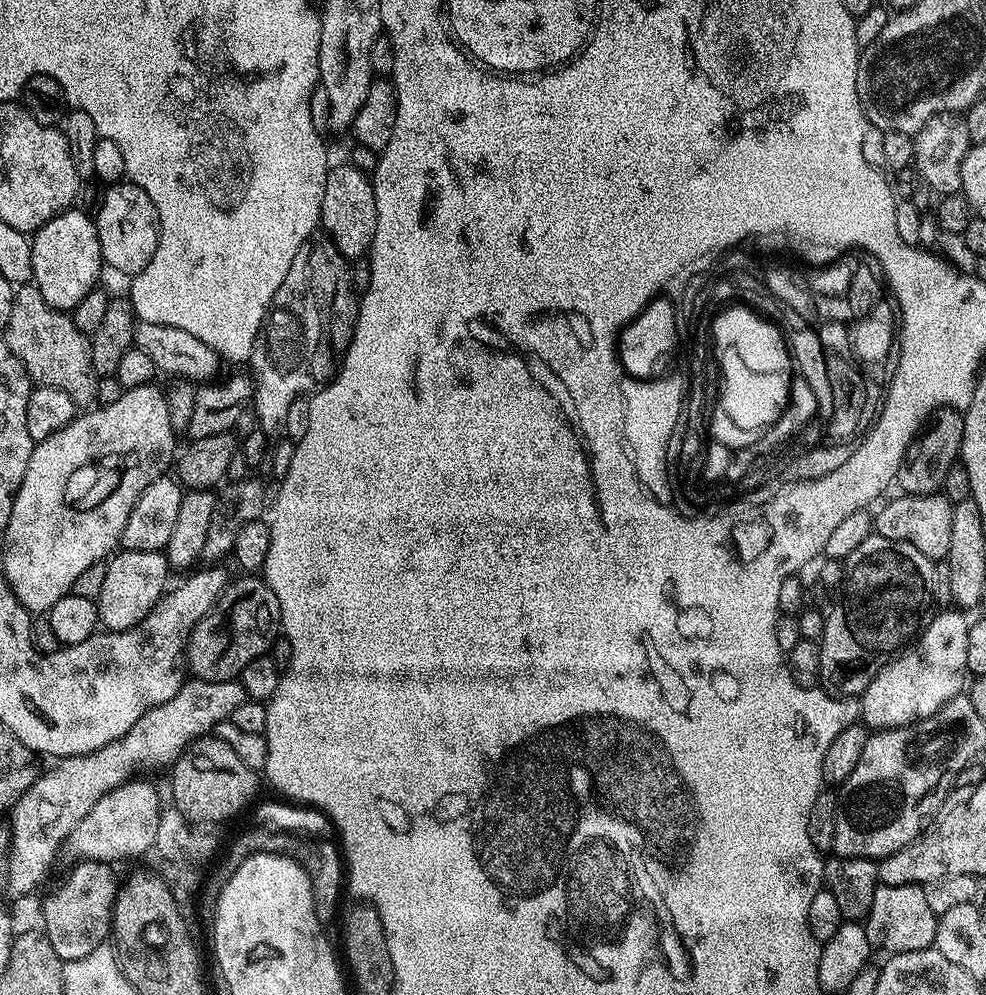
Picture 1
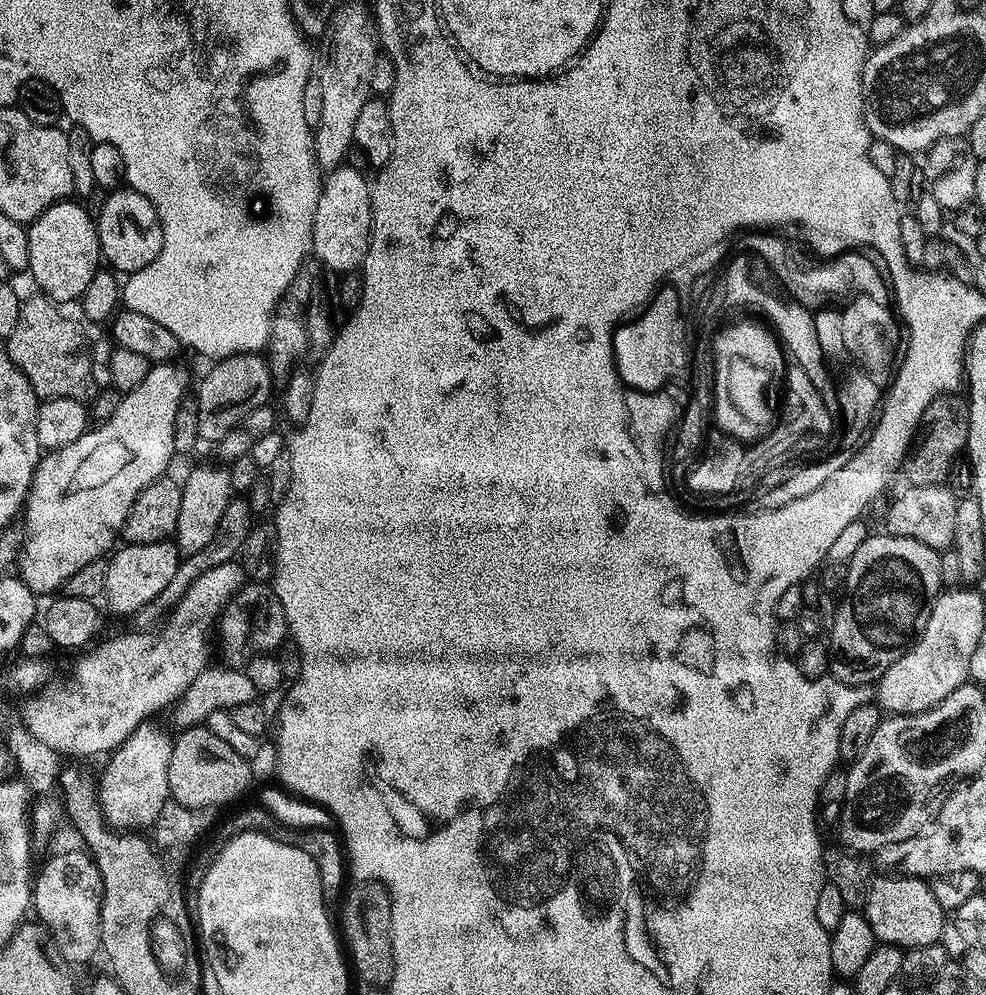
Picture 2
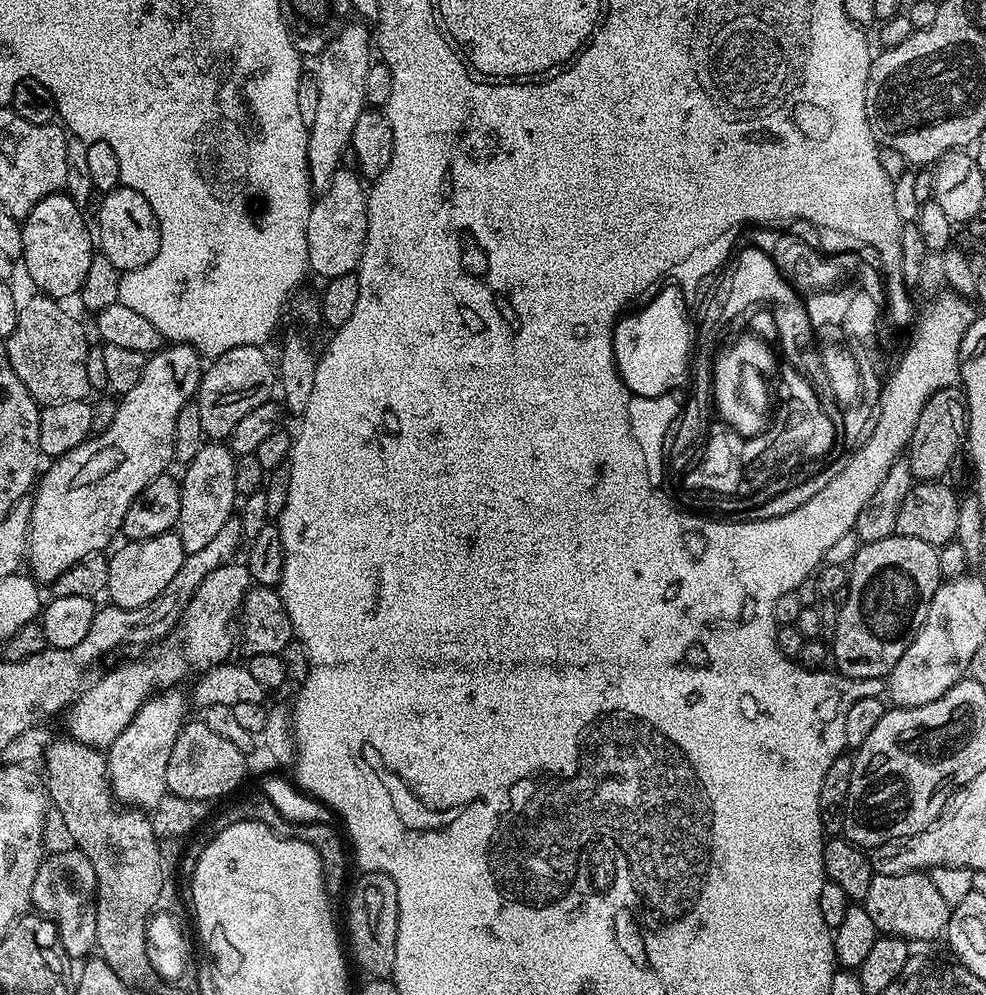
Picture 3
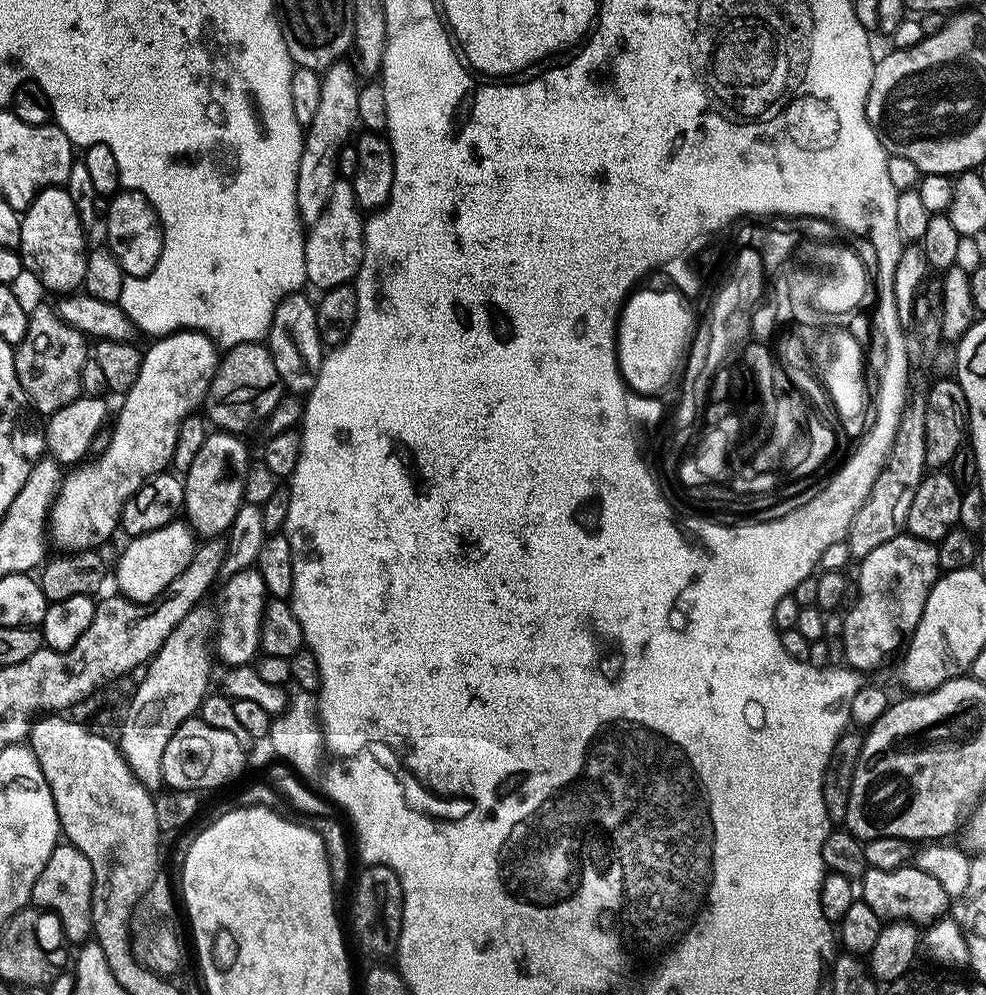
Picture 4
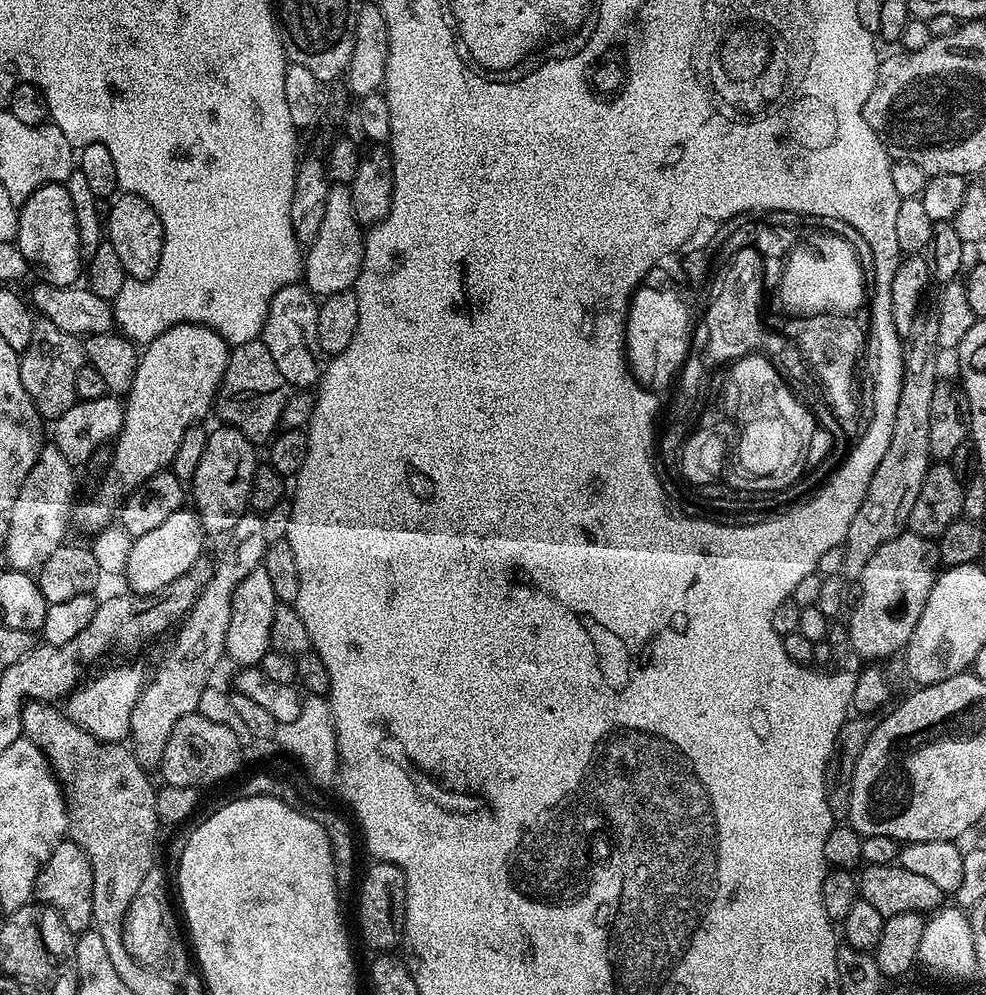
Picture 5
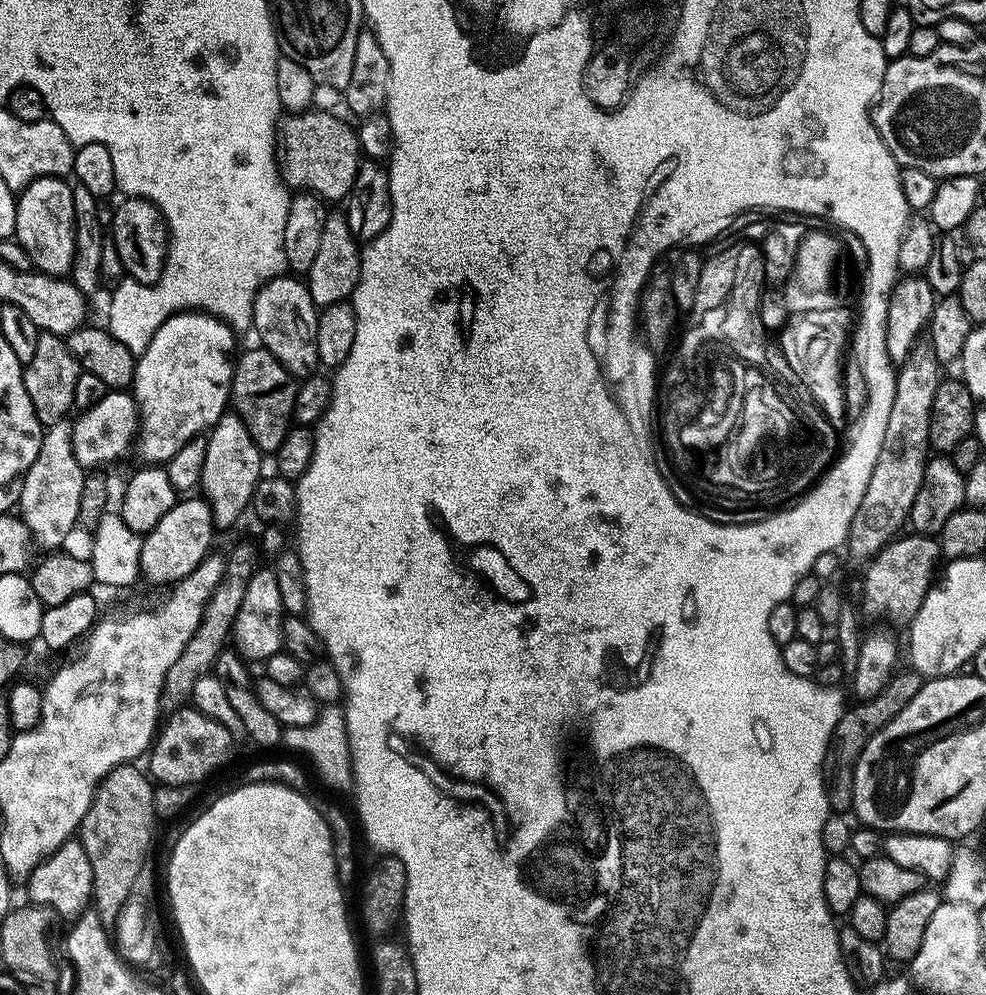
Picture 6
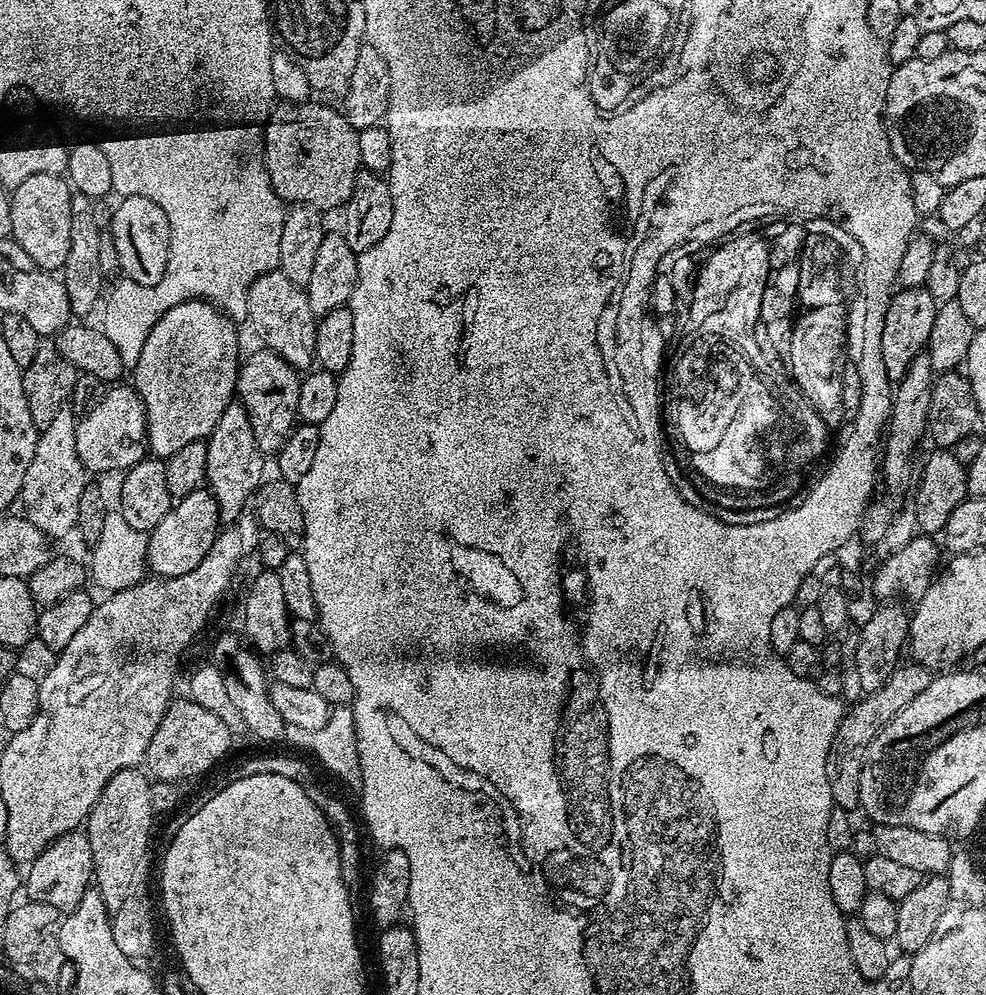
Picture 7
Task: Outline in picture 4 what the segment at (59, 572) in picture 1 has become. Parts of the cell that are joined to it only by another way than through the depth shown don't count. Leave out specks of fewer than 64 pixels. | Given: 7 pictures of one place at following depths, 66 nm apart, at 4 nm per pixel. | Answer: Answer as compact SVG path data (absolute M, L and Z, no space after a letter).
M185 330L173 332L171 336L161 336L149 344L152 345L143 353L137 381L130 386L128 392L123 393L124 405L120 408L120 417L112 428L108 445L101 450L97 460L85 459L60 481L60 490L50 513L50 540L64 548L60 550L65 553L96 550L101 547L99 544L104 544L111 538L112 531L117 531L120 515L130 497L151 476L157 476L171 465L180 421L193 415L203 405L204 395L208 393L218 363L218 348L209 336Z

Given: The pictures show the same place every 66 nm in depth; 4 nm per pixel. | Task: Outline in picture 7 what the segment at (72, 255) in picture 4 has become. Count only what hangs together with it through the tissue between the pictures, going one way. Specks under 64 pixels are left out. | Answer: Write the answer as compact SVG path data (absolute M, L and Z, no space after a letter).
M34 174L34 178L26 178L22 186L11 189L11 239L16 240L30 258L34 258L37 269L56 274L64 267L66 254L70 254L72 194L67 179L54 174Z

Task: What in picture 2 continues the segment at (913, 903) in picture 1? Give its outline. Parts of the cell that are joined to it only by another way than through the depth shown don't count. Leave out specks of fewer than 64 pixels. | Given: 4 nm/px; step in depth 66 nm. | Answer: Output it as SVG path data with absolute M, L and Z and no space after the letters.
M877 875L868 891L862 915L870 922L870 930L874 930L880 944L893 944L901 950L940 944L944 938L945 910L935 901L931 883L918 876Z

